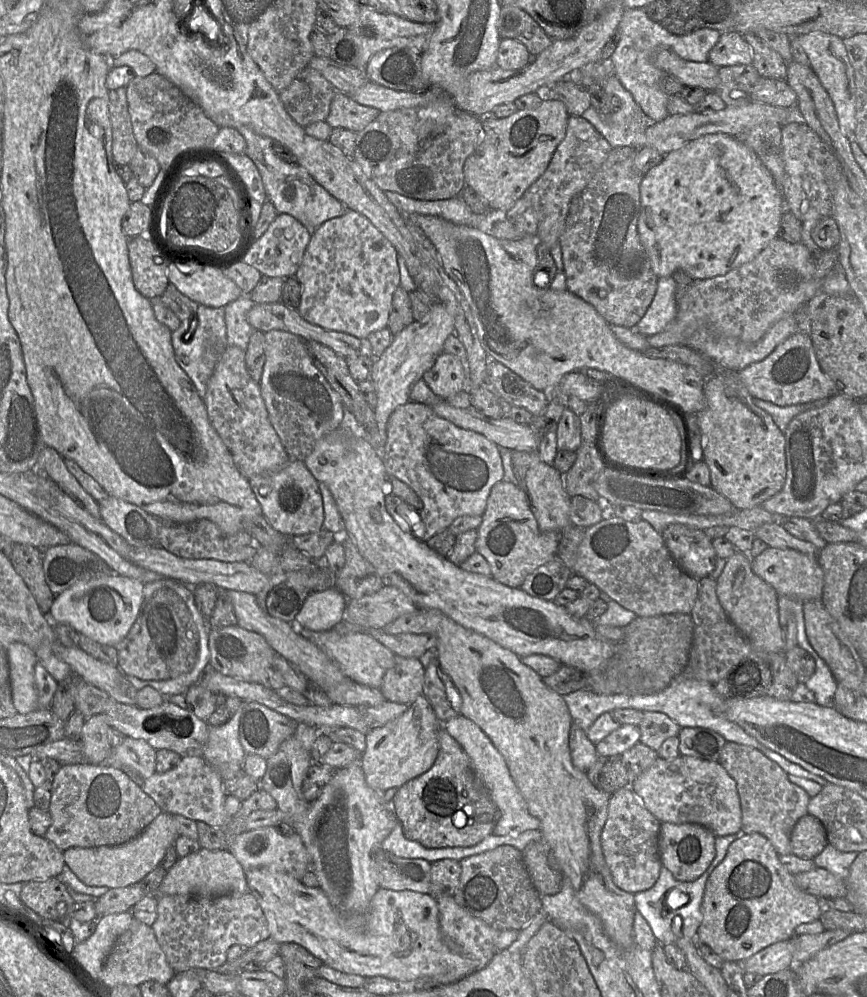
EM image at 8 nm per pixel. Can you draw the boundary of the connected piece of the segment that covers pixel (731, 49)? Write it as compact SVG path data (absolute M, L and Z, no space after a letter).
M729 30L721 33L715 46L710 50L708 62L720 68L753 63L751 46L740 33Z

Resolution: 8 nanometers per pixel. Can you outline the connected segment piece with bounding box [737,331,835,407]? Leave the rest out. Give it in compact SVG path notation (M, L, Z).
M801 331L780 343L765 359L747 366L737 374L753 398L781 407L830 398L835 394L834 383L818 364L810 336Z

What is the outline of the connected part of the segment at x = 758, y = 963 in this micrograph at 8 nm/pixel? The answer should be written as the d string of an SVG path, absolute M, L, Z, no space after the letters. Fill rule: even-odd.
M793 941L776 942L741 963L745 973L752 972L762 976L794 968Z

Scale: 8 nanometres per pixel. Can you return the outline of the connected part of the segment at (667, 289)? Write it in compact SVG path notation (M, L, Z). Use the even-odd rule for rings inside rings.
M671 276L658 278L654 298L635 330L643 336L662 332L676 317L676 282Z

